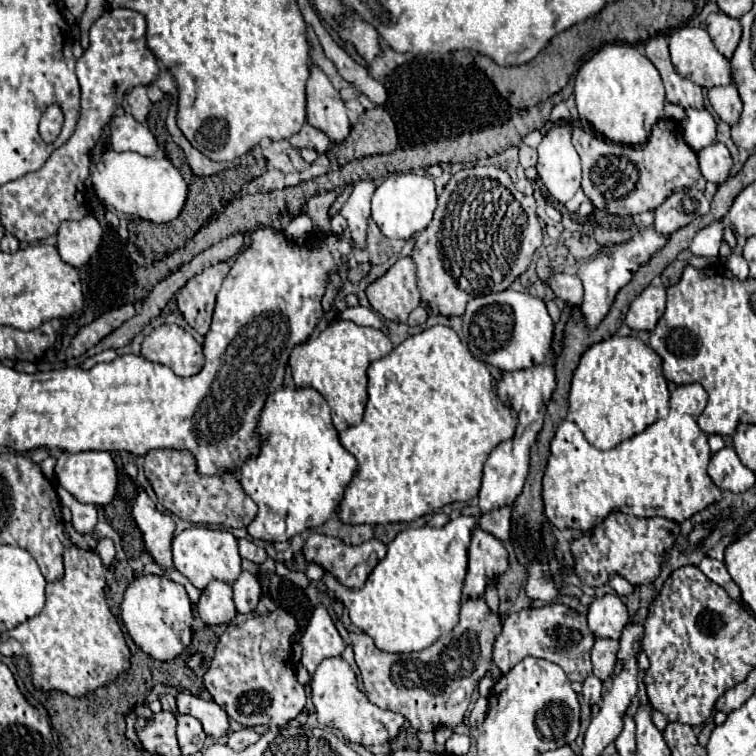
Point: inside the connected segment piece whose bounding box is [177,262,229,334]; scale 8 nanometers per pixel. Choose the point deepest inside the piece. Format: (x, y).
(196, 301)

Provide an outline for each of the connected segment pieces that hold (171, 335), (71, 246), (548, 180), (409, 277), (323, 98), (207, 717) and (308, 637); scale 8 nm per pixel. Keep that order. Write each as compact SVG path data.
M163 324L155 328L141 346L141 356L167 364L177 376L193 376L203 368L201 344L181 326Z
M85 216L81 220L67 220L57 232L57 250L63 262L71 266L83 266L97 252L103 236L103 228L95 216Z
M553 126L537 150L541 182L555 200L565 204L581 186L581 160L571 144L571 126Z
M399 258L387 270L387 274L367 288L367 298L371 308L385 320L407 322L407 316L421 302L415 278L415 262L411 258Z
M315 64L307 80L307 122L325 132L331 142L345 142L351 132L347 108L339 92Z
M179 692L177 694L177 708L183 714L195 716L201 722L206 735L211 738L221 738L229 732L229 716L213 700L203 700L193 694Z
M317 606L317 610L313 612L313 618L305 634L301 636L301 646L303 646L301 664L309 670L309 674L315 672L321 660L341 656L341 652L345 650L345 644L323 606Z

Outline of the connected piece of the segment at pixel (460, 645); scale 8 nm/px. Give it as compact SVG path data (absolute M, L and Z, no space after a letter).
M463 598L461 620L453 628L453 632L445 638L439 638L433 646L421 652L389 654L379 650L363 632L355 632L349 636L367 698L379 708L389 708L397 714L403 714L403 718L409 720L415 730L433 732L441 726L455 728L459 722L463 722L473 690L487 672L491 672L493 680L501 676L491 660L493 642L499 634L501 622L489 610L485 600Z

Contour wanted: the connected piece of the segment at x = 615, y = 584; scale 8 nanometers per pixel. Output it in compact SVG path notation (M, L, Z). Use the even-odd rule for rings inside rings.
M611 576L609 586L611 586L619 596L621 596L621 594L629 596L629 594L633 594L633 590L635 590L635 586L633 586L633 584L629 584L623 576Z

